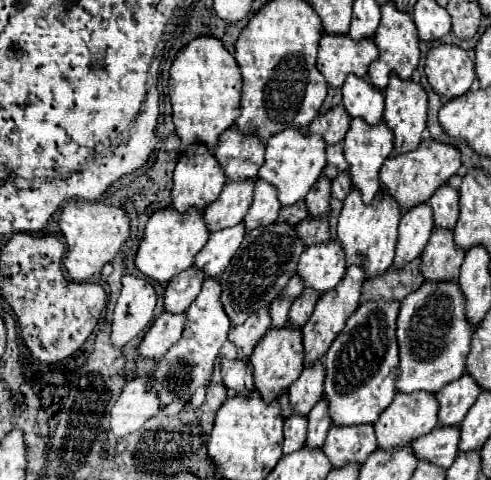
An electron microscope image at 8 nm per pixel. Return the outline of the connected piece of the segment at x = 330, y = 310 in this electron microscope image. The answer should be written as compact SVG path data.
M347 268L343 280L337 284L335 292L327 292L327 296L323 296L323 300L317 302L309 322L303 326L301 334L303 334L303 352L305 352L305 366L315 364L317 360L321 360L331 342L339 336L339 332L345 328L351 312L357 310L359 306L359 296L361 296L361 288L363 288L363 270L361 268Z

